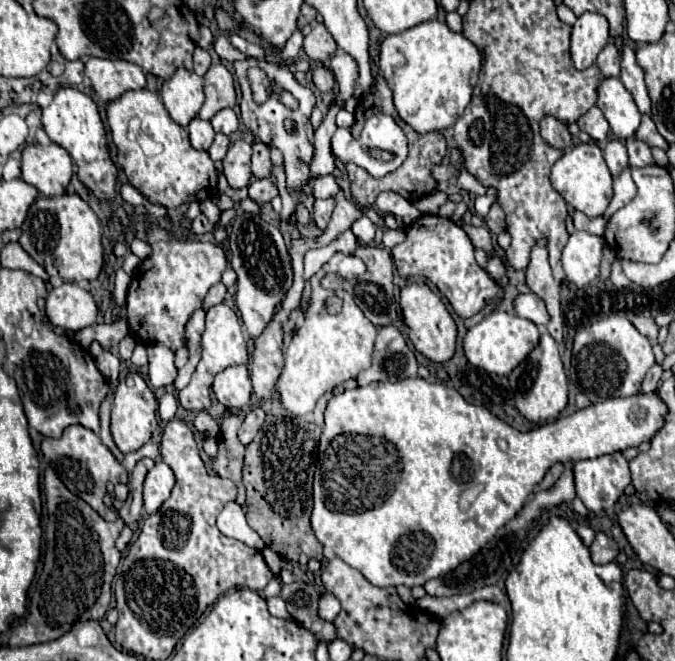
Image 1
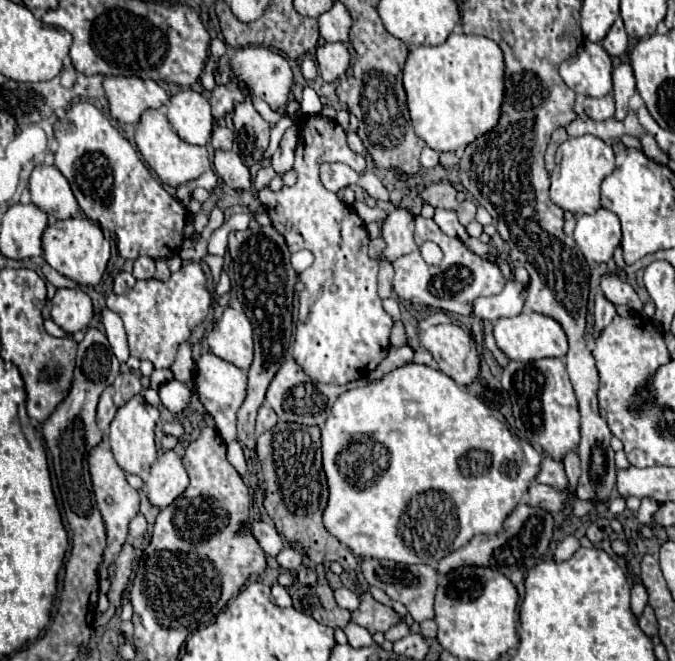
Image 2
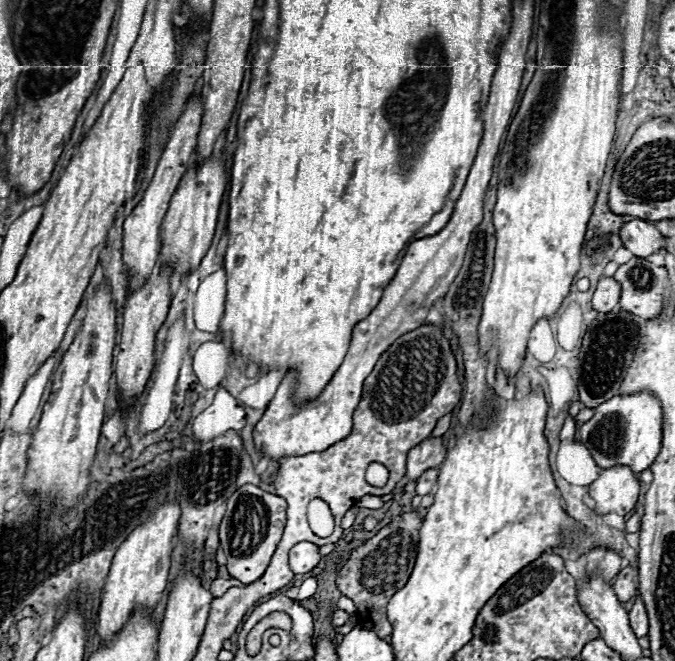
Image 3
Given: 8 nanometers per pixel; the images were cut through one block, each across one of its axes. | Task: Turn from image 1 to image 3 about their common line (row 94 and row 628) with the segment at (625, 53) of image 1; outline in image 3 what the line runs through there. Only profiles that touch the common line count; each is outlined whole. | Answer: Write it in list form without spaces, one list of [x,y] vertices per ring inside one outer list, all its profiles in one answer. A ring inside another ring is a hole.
[[[636,596],[636,602],[630,610],[630,626],[638,638],[648,634],[648,616],[646,616],[646,608],[640,596]]]

